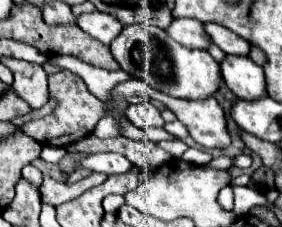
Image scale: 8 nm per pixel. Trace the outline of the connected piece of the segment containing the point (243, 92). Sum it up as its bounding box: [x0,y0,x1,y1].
[220,55,266,101]

